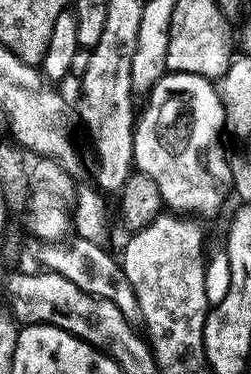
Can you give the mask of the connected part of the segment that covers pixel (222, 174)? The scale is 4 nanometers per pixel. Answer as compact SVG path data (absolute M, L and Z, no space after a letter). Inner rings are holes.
M166 73L148 91L150 103L141 107L134 128L134 164L137 170L152 176L160 184L163 203L174 212L195 212L197 215L214 214L231 193L232 171L229 168L228 151L222 147L226 121L224 104L218 95L218 87L211 79L199 74Z

